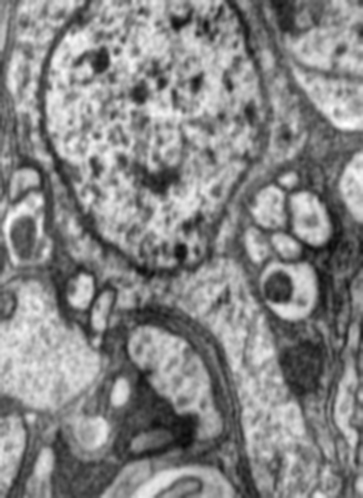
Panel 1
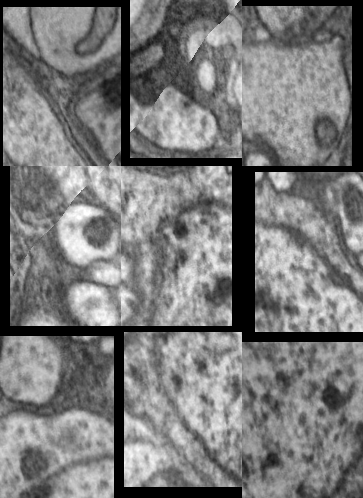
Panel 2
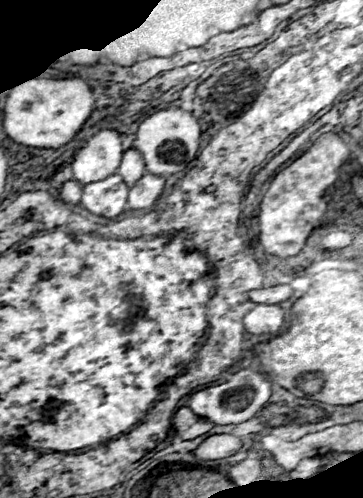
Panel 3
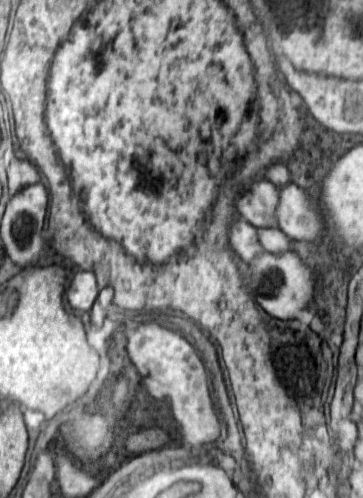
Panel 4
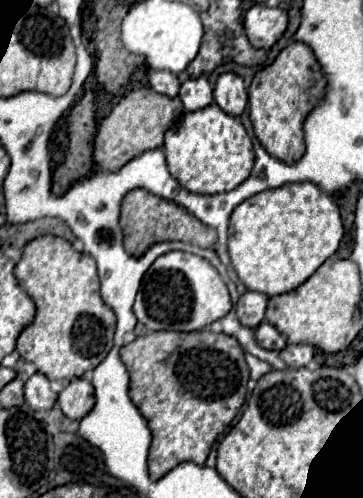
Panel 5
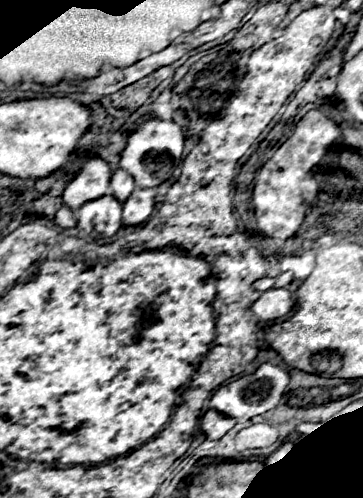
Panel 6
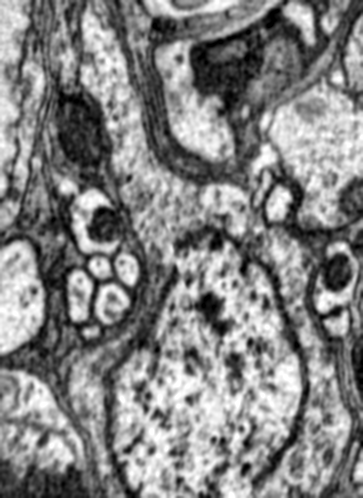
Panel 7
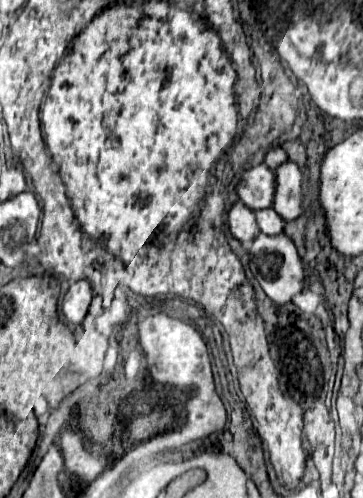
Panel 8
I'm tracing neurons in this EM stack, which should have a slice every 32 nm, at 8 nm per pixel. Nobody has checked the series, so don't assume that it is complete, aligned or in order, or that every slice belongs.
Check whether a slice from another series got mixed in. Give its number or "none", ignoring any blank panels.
5

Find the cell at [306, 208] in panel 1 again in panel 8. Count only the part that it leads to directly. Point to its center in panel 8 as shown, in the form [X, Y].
[288, 177]

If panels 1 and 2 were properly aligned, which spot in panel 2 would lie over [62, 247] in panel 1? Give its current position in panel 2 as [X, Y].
[314, 205]

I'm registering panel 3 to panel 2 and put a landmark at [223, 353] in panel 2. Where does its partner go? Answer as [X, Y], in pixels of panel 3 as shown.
[60, 294]

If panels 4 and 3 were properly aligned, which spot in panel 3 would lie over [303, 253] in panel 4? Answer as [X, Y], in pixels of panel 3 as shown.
[130, 139]

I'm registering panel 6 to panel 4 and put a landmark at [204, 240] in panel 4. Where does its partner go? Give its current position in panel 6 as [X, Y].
[161, 236]

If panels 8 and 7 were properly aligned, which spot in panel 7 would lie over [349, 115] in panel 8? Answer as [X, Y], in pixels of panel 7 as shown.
[18, 372]

